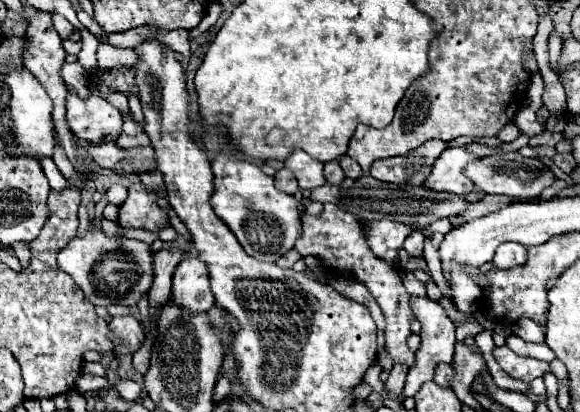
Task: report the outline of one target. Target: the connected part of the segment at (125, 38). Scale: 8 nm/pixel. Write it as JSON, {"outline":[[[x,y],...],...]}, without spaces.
{"outline":[[[134,27],[134,29],[128,29],[128,31],[122,31],[122,33],[112,33],[108,35],[106,43],[114,45],[114,47],[134,47],[138,43],[142,43],[142,39],[148,35],[148,31],[142,27]]]}

